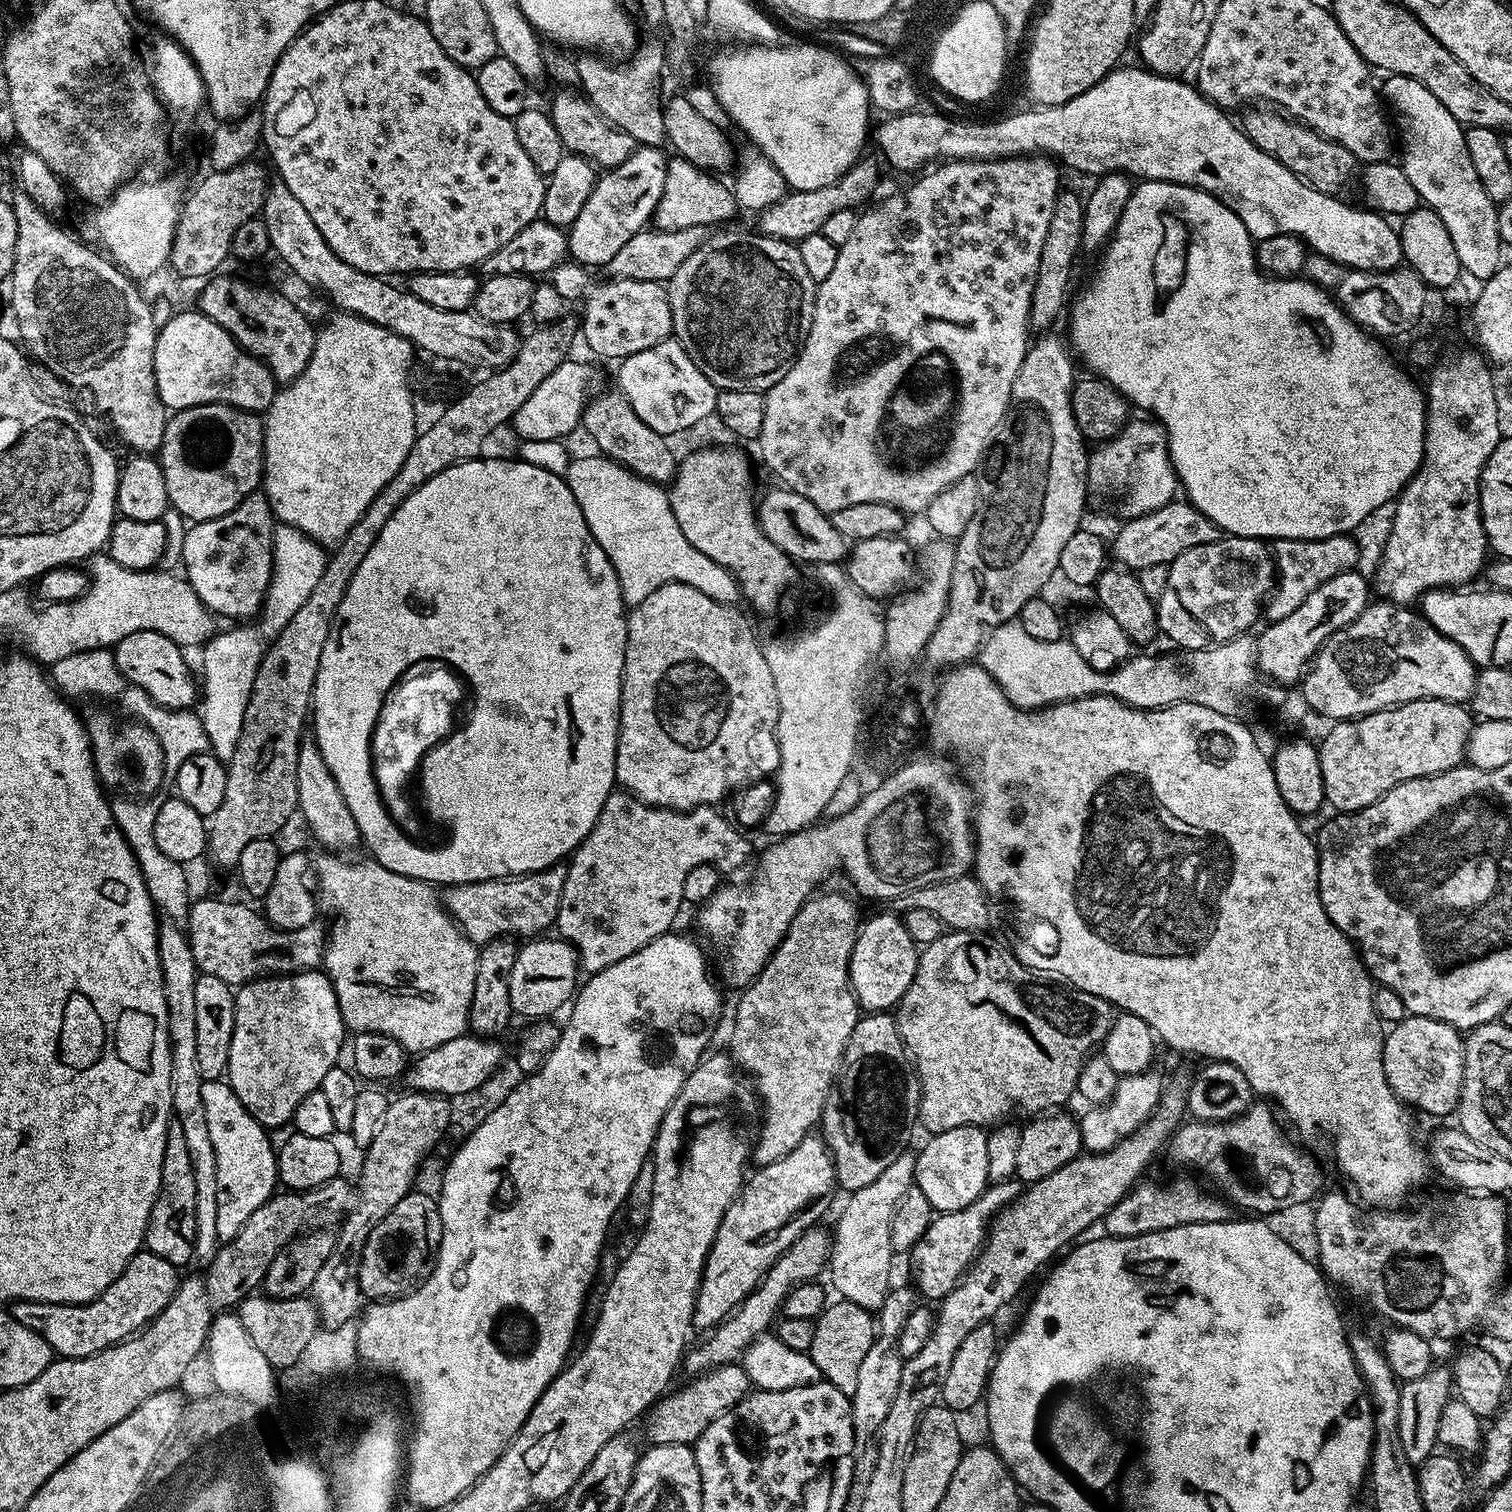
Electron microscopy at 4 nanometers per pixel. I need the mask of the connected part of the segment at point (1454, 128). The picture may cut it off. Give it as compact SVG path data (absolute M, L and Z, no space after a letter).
M1405 75L1384 78L1380 92L1402 142L1400 165L1421 201L1434 209L1453 239L1461 269L1478 282L1489 280L1503 265L1497 203L1486 194L1466 147L1465 129L1442 102L1417 79Z

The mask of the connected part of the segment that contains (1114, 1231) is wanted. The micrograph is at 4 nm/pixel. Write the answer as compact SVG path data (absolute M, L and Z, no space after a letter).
M1172 1180L1169 1184L1137 1183L1114 1207L1105 1214L1102 1227L1109 1236L1134 1238L1142 1234L1154 1234L1158 1230L1170 1230L1183 1224L1209 1224L1229 1219L1230 1204L1203 1192L1192 1180Z

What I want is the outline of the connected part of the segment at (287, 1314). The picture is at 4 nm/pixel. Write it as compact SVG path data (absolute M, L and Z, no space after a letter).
M253 1294L238 1306L238 1315L242 1326L246 1326L246 1334L254 1338L254 1346L266 1354L266 1358L277 1370L291 1369L318 1331L316 1306L308 1298L273 1300L264 1294Z

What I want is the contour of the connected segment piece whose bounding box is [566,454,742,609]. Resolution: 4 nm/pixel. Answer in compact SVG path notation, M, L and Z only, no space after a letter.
M595 454L596 456L580 456L569 459L566 479L574 498L578 498L578 506L582 506L582 514L586 518L586 526L590 526L590 534L606 550L606 558L614 566L618 574L618 586L622 590L622 598L629 609L634 609L654 590L667 584L685 584L694 586L694 590L702 590L710 598L723 604L736 604L741 599L740 583L729 568L723 568L718 562L706 558L702 550L698 550L682 534L682 526L678 526L678 518L674 518L672 497L661 485L652 480L634 474L626 466L622 466L609 456Z

